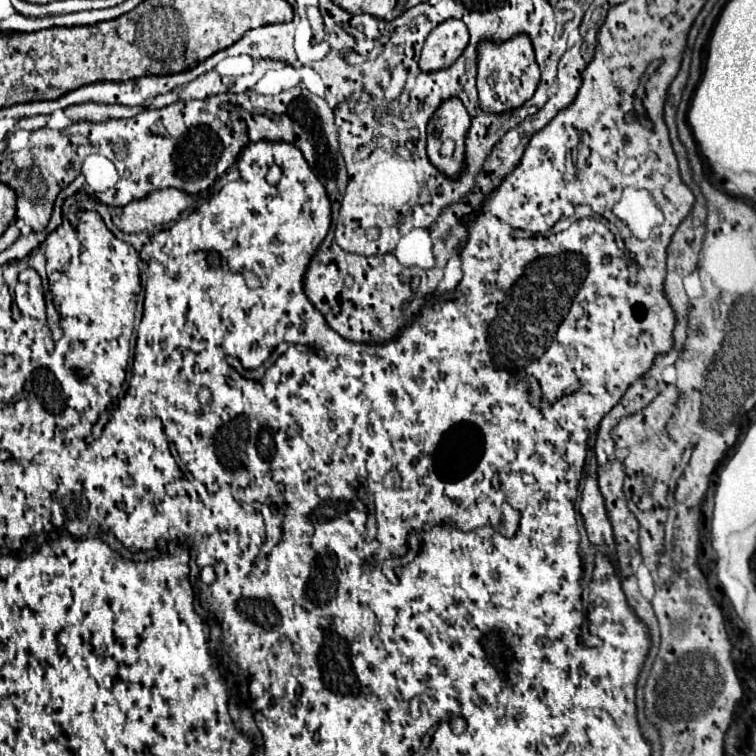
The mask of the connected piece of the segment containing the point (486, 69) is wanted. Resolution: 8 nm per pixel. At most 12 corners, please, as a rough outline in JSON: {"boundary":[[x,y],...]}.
{"boundary":[[528,36],[478,46],[486,114],[520,108],[540,70]]}

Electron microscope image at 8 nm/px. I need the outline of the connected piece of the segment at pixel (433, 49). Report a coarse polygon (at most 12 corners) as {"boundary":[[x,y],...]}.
{"boundary":[[460,20],[434,28],[422,48],[420,70],[452,66],[468,46]]}

